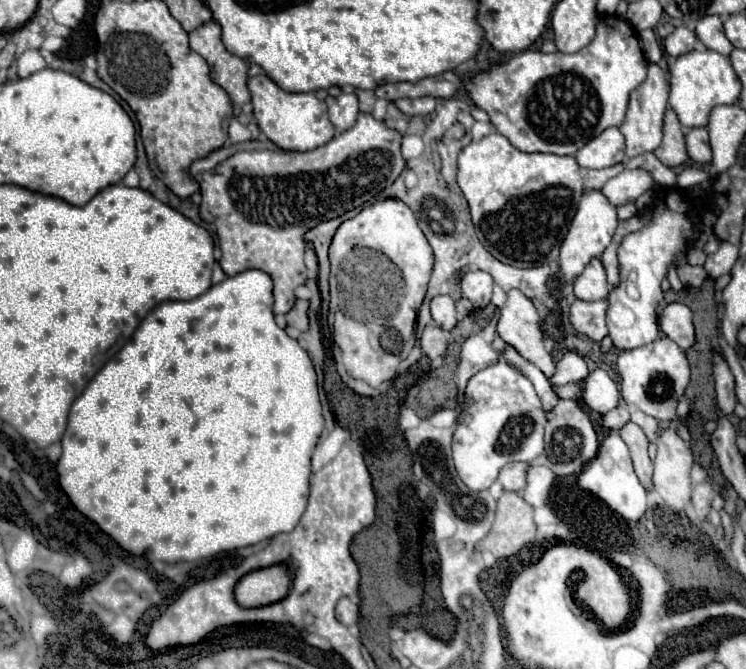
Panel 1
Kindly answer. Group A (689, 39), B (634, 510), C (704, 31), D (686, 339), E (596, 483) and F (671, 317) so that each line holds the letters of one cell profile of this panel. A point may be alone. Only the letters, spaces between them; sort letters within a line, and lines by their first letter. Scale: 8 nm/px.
A
B E
C
D F

